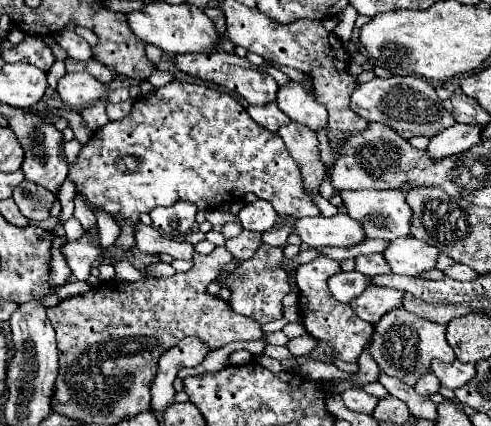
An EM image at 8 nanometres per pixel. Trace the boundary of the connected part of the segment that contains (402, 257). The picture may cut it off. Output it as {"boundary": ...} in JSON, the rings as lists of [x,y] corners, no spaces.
{"boundary":[[[407,235],[407,237],[393,239],[385,247],[383,257],[393,273],[417,277],[419,273],[435,267],[439,253],[437,247],[431,247],[425,241]]]}

